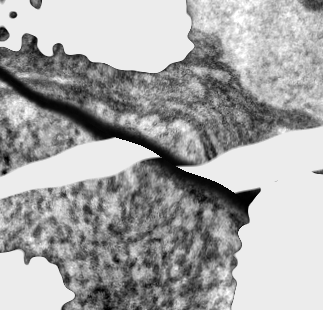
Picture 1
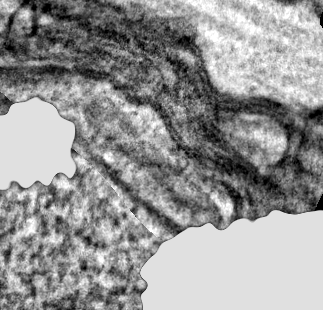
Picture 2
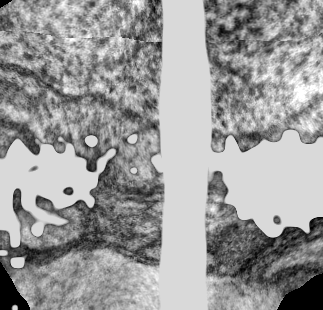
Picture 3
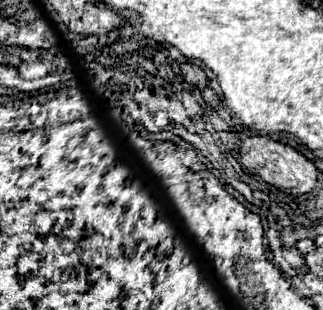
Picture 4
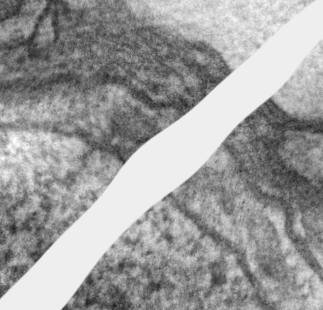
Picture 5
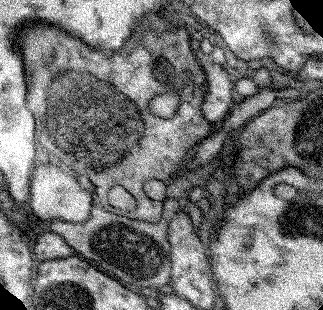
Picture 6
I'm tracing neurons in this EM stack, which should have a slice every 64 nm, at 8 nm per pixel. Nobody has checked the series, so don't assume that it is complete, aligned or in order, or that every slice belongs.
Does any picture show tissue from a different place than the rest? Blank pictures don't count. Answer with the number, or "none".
6

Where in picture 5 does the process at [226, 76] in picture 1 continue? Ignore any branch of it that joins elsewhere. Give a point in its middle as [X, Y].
[203, 58]

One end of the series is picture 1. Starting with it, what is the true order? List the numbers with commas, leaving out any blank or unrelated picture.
1, 2, 5, 4, 3

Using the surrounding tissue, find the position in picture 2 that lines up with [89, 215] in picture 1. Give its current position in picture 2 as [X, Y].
[60, 224]

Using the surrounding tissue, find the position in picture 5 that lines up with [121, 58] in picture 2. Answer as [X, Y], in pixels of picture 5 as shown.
[136, 63]

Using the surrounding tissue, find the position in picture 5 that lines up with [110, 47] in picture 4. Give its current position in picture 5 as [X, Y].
[107, 26]

